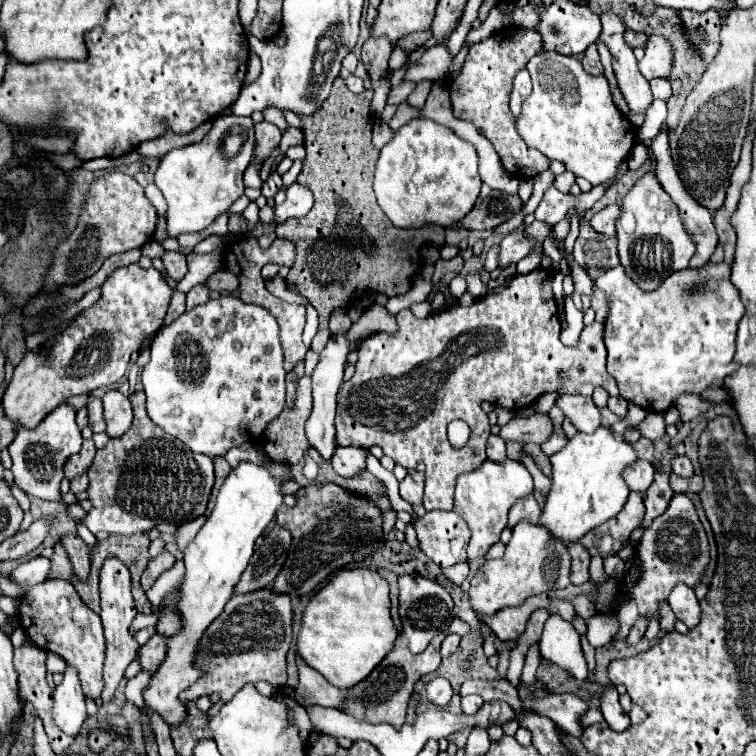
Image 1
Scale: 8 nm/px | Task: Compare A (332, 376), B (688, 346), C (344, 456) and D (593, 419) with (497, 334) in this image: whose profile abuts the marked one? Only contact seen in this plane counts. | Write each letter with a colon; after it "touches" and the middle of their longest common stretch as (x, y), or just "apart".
A: touches (335, 413)
B: touches (605, 362)
C: touches (352, 445)
D: touches (578, 393)

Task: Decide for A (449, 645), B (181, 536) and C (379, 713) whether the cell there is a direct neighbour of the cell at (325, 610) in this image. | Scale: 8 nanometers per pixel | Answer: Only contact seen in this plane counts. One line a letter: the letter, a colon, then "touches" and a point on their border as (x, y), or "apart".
A: apart
B: apart
C: touches (375, 667)

